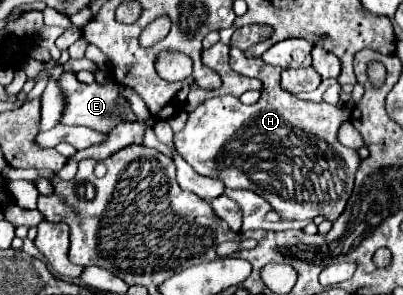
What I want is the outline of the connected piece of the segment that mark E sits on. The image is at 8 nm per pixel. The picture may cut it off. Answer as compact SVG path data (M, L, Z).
M66 71L60 77L60 85L62 85L62 89L66 93L66 101L68 101L66 111L62 115L64 125L84 125L84 127L90 127L98 133L106 133L106 131L112 131L122 121L136 121L138 119L130 107L124 107L118 103L118 85L112 81L104 83L104 85L100 85L100 83L86 85L86 83L80 83L74 73Z

